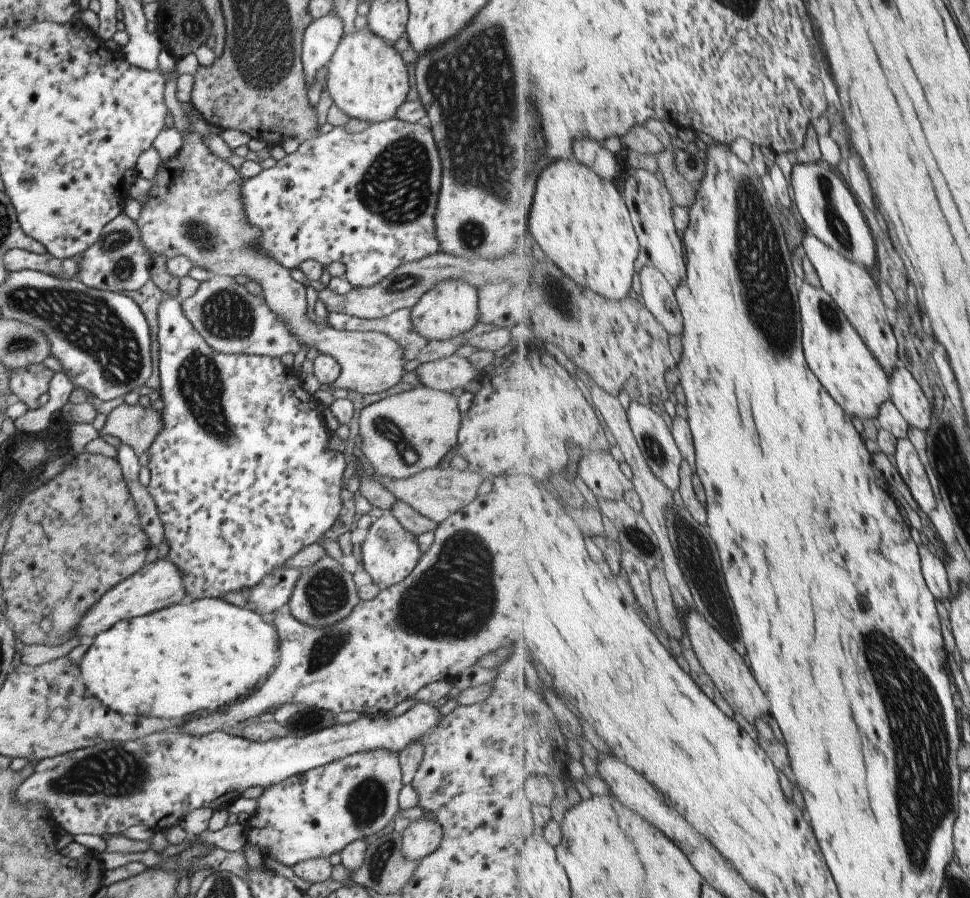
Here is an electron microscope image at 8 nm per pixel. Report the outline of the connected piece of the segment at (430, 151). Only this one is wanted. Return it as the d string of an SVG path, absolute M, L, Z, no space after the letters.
M393 117L371 123L360 132L349 133L342 127L333 127L328 133L321 133L314 139L303 141L295 152L286 154L280 160L275 161L271 168L263 169L259 174L247 179L242 178L240 195L242 196L242 205L246 219L249 221L249 224L256 226L260 230L258 247L266 255L273 257L273 260L276 260L281 266L284 266L286 269L295 268L306 260L314 260L315 263L322 267L327 267L333 261L341 262L344 265L343 278L352 288L367 288L380 283L381 280L402 264L418 261L439 250L433 219L440 185L441 169L437 147L428 124L422 121L419 123L406 123L397 117Z

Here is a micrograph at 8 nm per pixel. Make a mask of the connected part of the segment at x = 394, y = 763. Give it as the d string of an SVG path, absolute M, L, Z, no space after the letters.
M369 749L345 755L341 760L290 776L261 790L254 811L244 824L245 842L257 848L263 861L267 857L285 866L292 867L307 859L327 859L349 843L383 830L400 810L397 797L402 785L397 751Z

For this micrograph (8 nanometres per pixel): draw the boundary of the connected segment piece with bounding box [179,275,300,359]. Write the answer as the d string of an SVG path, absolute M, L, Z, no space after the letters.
M209 276L206 282L199 283L197 290L186 299L179 301L180 309L187 322L195 329L195 332L218 353L269 355L278 358L287 352L294 352L300 347L292 337L286 325L274 315L263 302L260 296L252 295L245 290L244 285L238 285L230 276Z

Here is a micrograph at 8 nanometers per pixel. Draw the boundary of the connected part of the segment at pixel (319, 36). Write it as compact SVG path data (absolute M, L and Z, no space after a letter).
M329 9L322 17L311 19L302 34L302 71L306 87L313 75L325 66L342 34L343 24L336 11Z

